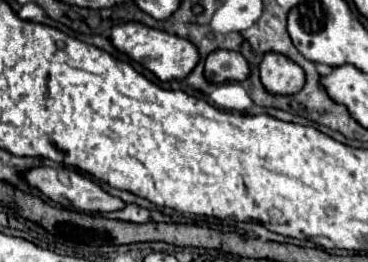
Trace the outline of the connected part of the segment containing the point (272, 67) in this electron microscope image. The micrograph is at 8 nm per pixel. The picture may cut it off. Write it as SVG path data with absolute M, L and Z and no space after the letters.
M266 53L260 63L262 85L274 95L292 95L304 87L304 71L282 53Z

